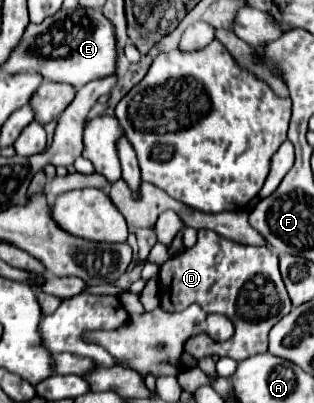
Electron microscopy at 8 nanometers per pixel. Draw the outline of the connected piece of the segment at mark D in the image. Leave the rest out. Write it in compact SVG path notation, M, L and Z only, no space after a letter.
M198 230L198 242L170 258L160 268L160 308L182 312L196 302L206 314L218 312L232 320L236 334L226 342L214 342L208 334L192 336L184 350L196 360L206 356L228 356L236 362L268 350L268 330L292 310L286 286L278 270L278 256L270 248L246 246L220 238L212 230Z

